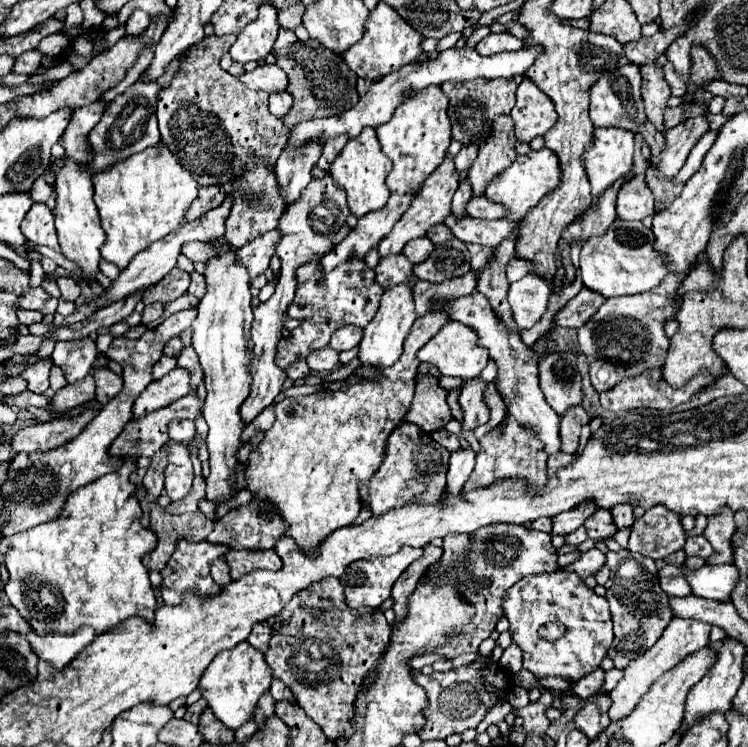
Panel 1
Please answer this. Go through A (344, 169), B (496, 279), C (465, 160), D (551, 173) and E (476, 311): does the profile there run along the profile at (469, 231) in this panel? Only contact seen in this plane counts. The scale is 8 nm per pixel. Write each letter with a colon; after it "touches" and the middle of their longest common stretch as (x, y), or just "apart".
A: apart
B: touches (504, 239)
C: apart
D: touches (510, 219)
E: apart

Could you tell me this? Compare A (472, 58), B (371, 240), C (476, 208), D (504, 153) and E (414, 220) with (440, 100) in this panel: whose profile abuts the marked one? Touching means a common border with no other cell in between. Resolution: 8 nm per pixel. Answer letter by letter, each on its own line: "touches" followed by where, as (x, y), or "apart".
A: touches (403, 101)
B: touches (403, 192)
C: apart
D: apart
E: touches (431, 173)

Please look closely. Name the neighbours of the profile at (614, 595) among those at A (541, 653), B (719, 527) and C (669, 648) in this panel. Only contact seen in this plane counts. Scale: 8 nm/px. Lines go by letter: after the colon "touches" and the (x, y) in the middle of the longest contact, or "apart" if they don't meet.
A: touches (612, 624)
B: apart
C: touches (652, 645)

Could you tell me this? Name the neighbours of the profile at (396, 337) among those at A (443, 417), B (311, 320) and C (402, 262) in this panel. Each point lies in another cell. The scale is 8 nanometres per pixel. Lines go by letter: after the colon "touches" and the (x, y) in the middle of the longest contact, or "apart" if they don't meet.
A: apart
B: touches (376, 311)
C: touches (399, 283)

